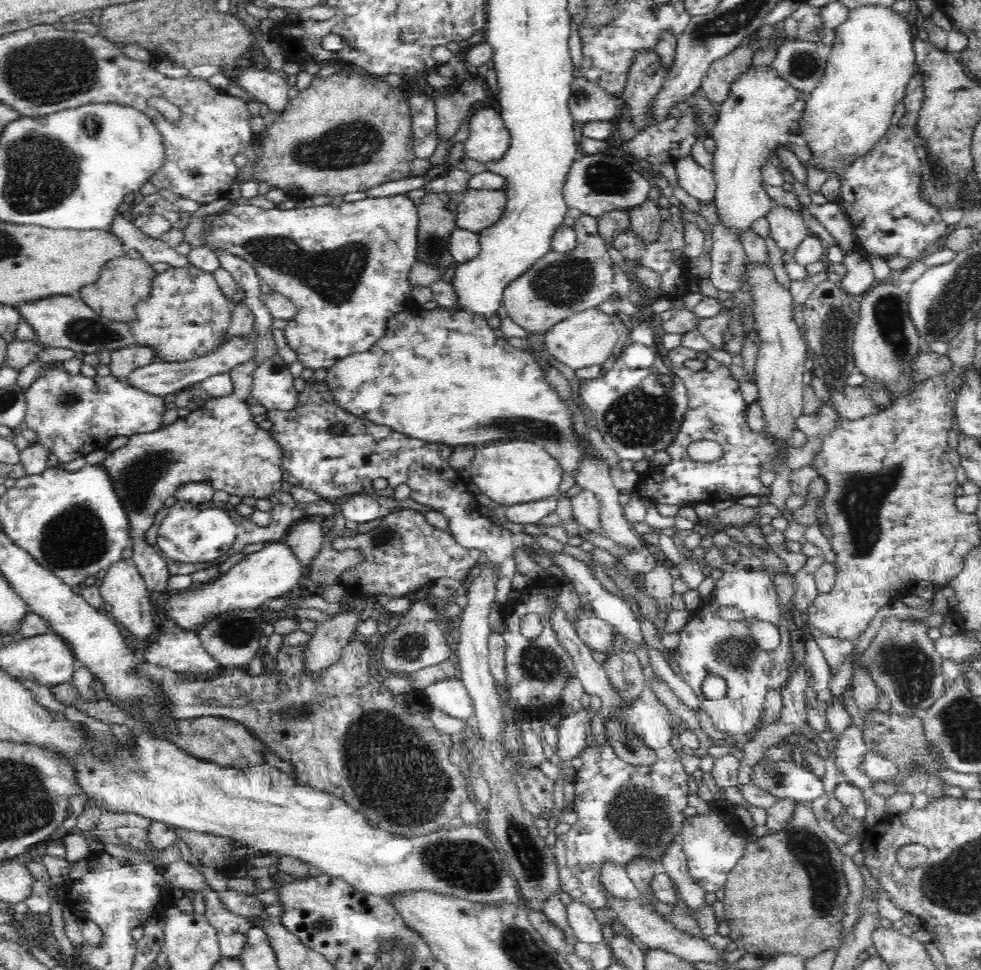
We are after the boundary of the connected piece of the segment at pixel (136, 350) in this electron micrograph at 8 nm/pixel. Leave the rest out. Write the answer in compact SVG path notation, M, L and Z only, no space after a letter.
M130 344L130 346L111 351L110 375L127 383L131 372L156 360L156 347Z

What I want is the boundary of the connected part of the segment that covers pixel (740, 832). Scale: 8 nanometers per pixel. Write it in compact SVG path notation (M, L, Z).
M731 806L725 811L710 809L708 815L692 815L683 825L681 838L692 881L701 884L706 893L720 890L726 884L728 874L742 859L749 845L749 834L750 831L739 822Z

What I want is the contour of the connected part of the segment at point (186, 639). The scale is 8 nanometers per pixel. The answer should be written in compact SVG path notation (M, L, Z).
M160 633L156 642L144 650L144 658L146 658L146 662L158 665L163 669L184 673L192 681L212 680L220 675L220 670L223 668L218 661L214 660L214 657L206 652L196 633Z

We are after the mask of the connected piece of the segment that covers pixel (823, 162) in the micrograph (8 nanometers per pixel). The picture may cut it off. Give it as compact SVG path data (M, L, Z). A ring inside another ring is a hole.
M866 3L850 9L850 14L847 15L847 18L843 20L840 26L835 27L834 41L834 45L831 47L831 54L827 60L825 73L822 75L821 80L818 81L816 88L810 93L808 101L805 102L804 118L802 118L802 124L800 124L802 133L804 133L806 141L808 141L807 145L812 150L812 158L815 160L813 166L822 171L828 167L831 169L840 165L845 168L848 164L852 164L856 158L861 158L880 138L883 138L886 131L894 126L891 120L894 116L895 106L905 97L907 84L917 70L914 48L912 48L912 32L910 32L908 22L904 20L904 16L898 16L890 8L884 8L882 3Z

